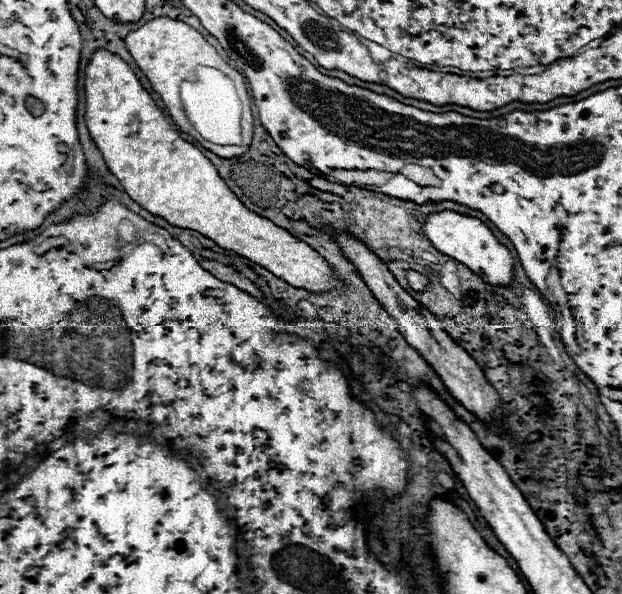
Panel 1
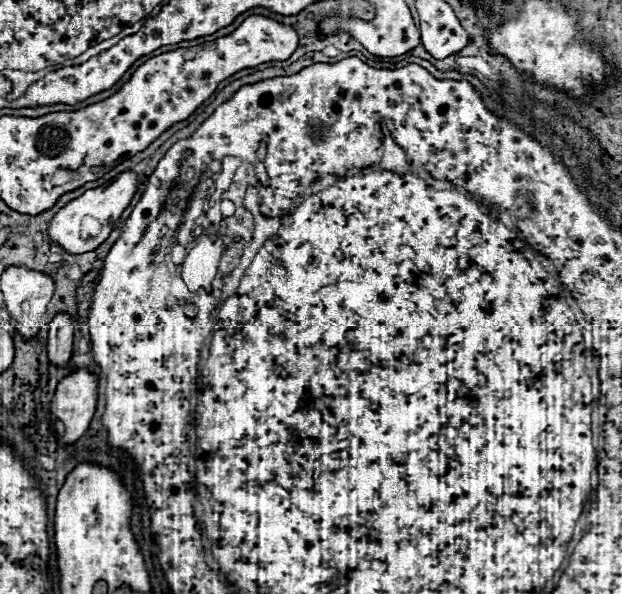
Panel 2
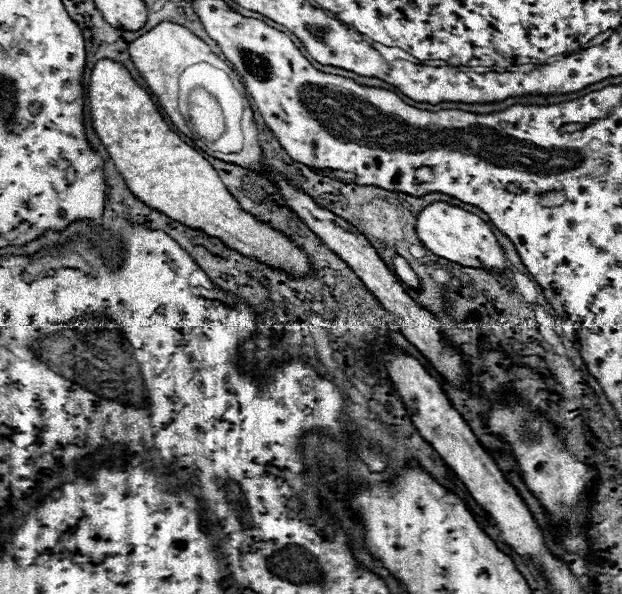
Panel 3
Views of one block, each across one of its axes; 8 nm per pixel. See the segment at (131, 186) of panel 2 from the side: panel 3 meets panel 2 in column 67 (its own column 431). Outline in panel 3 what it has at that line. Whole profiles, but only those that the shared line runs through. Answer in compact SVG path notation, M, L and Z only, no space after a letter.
M434 202L426 206L418 214L416 232L418 232L418 238L424 242L424 246L432 254L442 256L446 260L452 260L470 268L484 268L484 270L498 270L498 272L504 272L508 268L504 248L498 244L490 226L484 220L480 220L476 214L466 212L462 208L450 206L446 202Z

